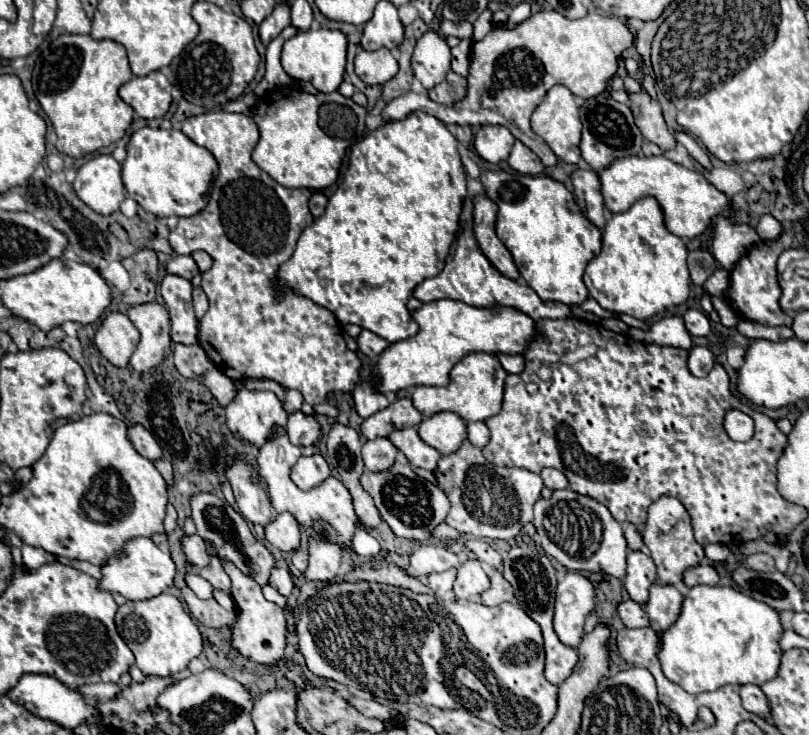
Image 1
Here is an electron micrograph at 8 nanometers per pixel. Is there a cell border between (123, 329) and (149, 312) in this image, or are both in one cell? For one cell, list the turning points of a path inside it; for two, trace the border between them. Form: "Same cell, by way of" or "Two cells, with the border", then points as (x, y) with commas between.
Two cells, with the border (126, 313), (128, 319), (132, 321), (134, 327), (140, 332), (140, 340), (130, 359), (129, 366)

